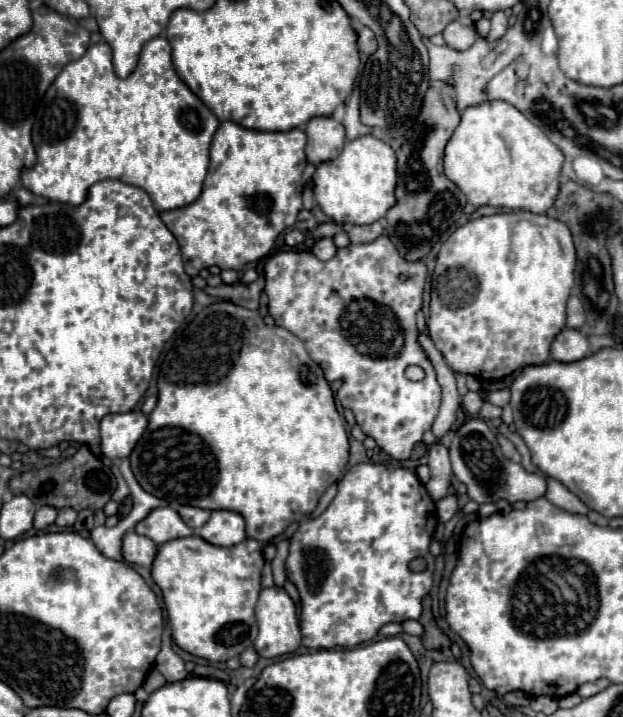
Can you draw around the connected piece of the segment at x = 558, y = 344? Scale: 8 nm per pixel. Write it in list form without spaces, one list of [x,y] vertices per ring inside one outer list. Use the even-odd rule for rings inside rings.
[[[564,328],[552,342],[550,356],[556,362],[576,362],[588,356],[588,340],[578,332]]]

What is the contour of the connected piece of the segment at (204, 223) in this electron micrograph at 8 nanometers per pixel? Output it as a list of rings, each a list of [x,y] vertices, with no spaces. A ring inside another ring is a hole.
[[[230,120],[220,124],[210,146],[210,168],[200,198],[190,206],[160,214],[180,244],[184,268],[190,276],[198,276],[202,268],[210,266],[240,270],[248,262],[264,258],[274,248],[276,238],[296,222],[298,212],[302,210],[302,172],[306,168],[304,146],[306,134],[300,128],[290,132],[258,132]]]

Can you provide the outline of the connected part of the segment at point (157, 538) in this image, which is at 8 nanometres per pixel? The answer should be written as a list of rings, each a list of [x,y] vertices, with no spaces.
[[[156,508],[152,510],[142,522],[138,522],[136,532],[154,540],[158,546],[176,538],[186,538],[192,536],[194,530],[180,520],[178,512],[172,508]]]

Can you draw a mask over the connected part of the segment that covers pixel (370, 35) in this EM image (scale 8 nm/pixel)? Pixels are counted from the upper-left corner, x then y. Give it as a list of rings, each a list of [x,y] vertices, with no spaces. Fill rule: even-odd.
[[[360,26],[358,30],[358,48],[360,48],[360,52],[364,52],[364,54],[372,54],[372,52],[376,52],[376,38],[374,38],[374,32],[370,30],[370,28],[366,28],[366,26]]]

